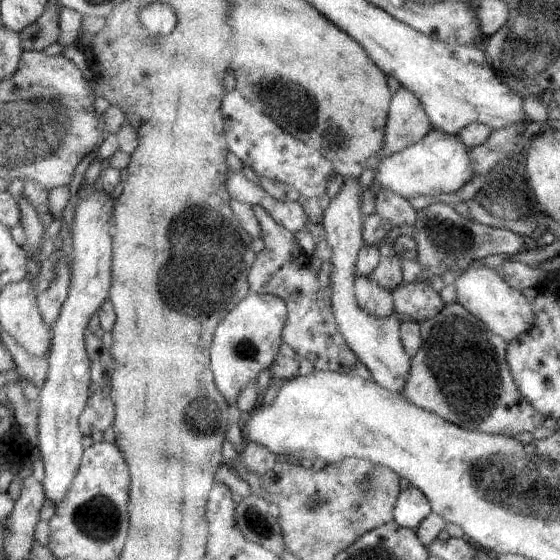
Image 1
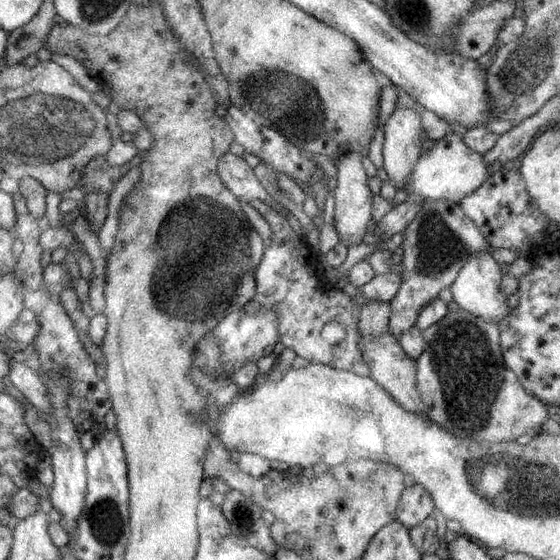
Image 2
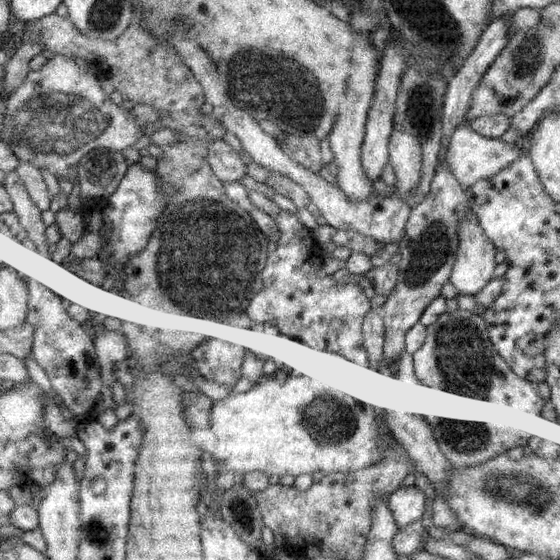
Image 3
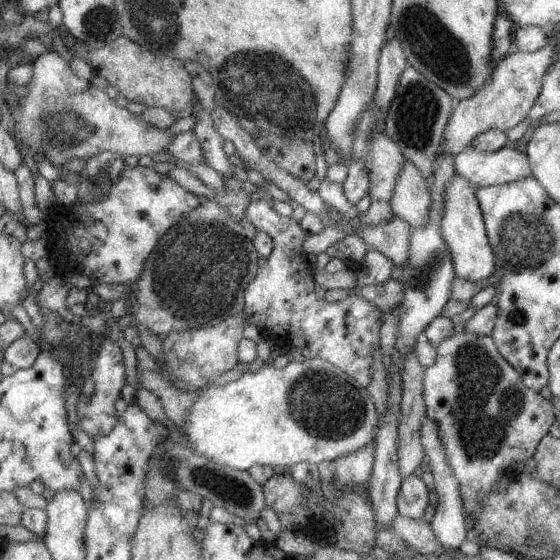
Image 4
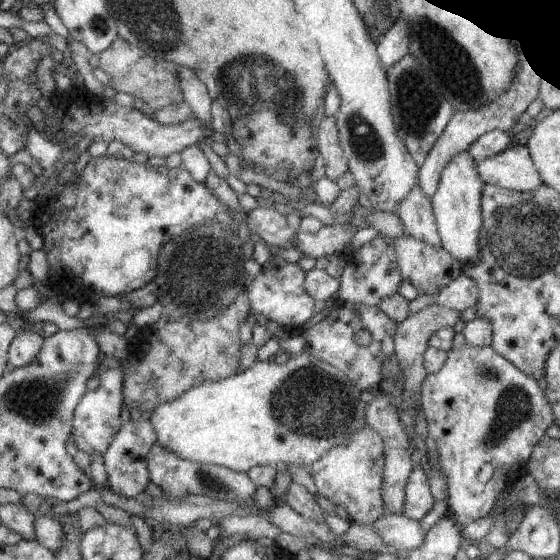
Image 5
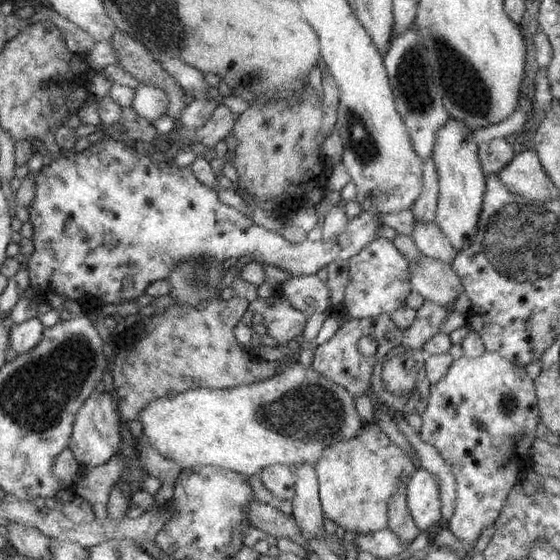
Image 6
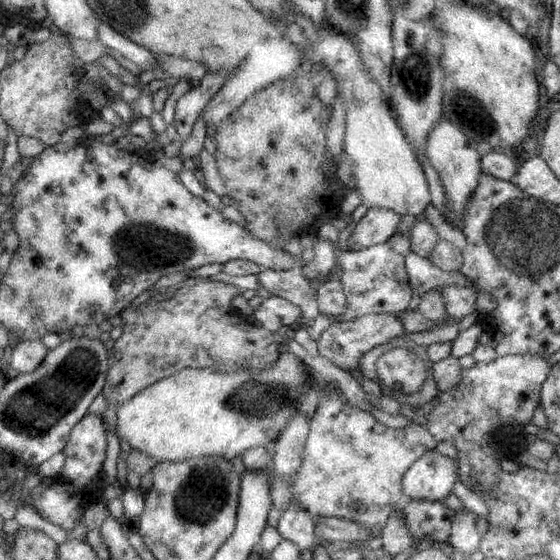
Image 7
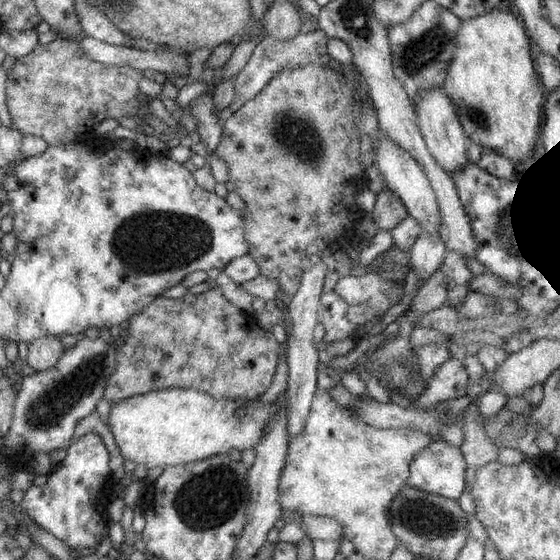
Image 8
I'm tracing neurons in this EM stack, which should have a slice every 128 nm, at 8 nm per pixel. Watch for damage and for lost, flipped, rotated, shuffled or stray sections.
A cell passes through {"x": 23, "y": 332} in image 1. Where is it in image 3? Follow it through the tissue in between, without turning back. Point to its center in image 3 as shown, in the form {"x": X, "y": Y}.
{"x": 7, "y": 306}

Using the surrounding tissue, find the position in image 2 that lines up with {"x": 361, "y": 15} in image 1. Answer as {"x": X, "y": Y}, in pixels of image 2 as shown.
{"x": 358, "y": 16}

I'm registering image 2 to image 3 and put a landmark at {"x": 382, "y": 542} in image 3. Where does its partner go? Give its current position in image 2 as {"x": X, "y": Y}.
{"x": 390, "y": 538}

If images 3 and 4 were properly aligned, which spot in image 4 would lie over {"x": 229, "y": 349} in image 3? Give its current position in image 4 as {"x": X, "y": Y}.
{"x": 220, "y": 345}

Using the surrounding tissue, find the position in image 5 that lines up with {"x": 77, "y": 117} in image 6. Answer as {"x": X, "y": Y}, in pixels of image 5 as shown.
{"x": 78, "y": 128}

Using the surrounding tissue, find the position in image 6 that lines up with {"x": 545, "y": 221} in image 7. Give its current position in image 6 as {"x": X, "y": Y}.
{"x": 542, "y": 226}

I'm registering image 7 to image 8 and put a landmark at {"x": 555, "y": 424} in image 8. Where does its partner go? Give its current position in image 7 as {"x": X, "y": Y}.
{"x": 553, "y": 427}

